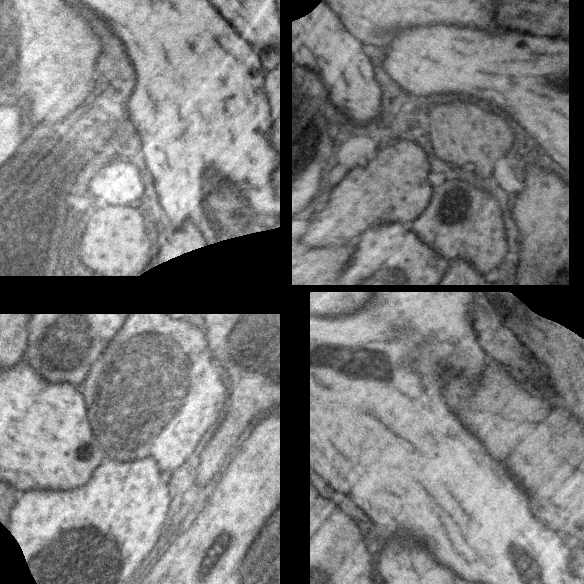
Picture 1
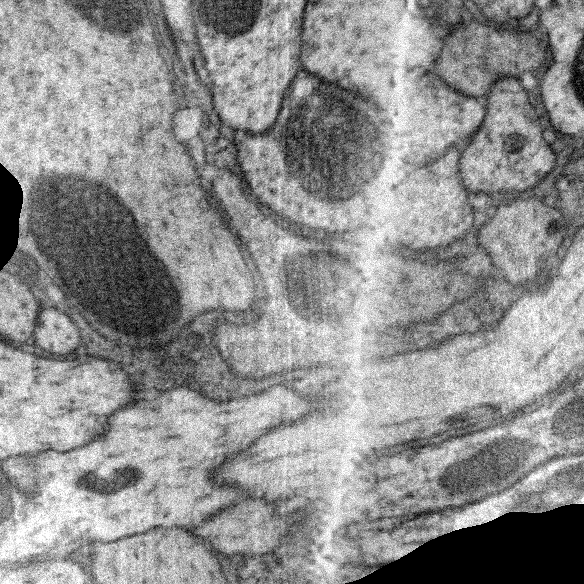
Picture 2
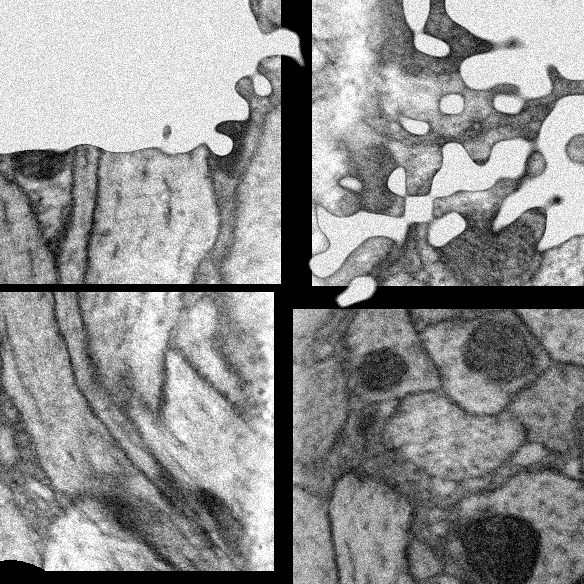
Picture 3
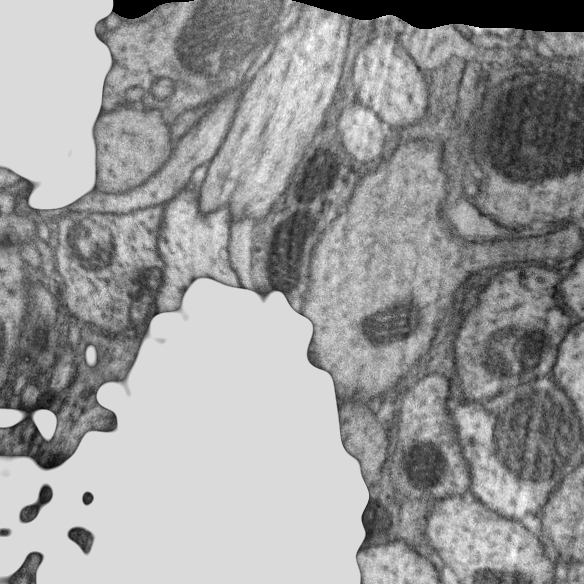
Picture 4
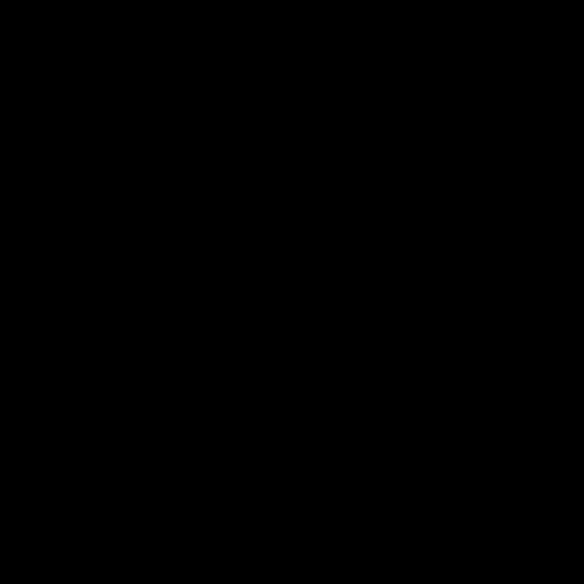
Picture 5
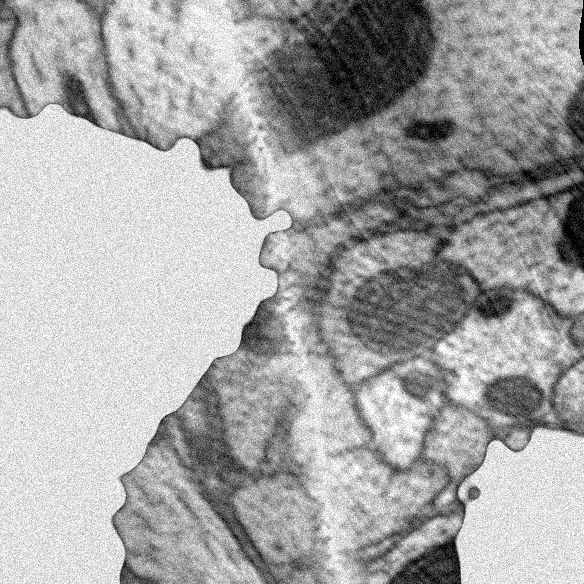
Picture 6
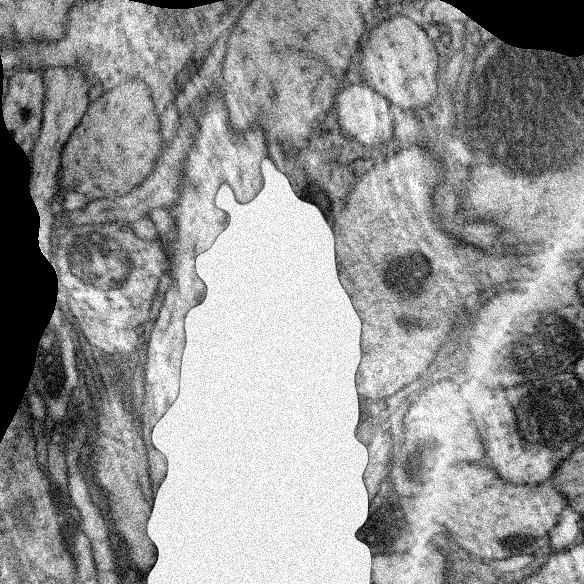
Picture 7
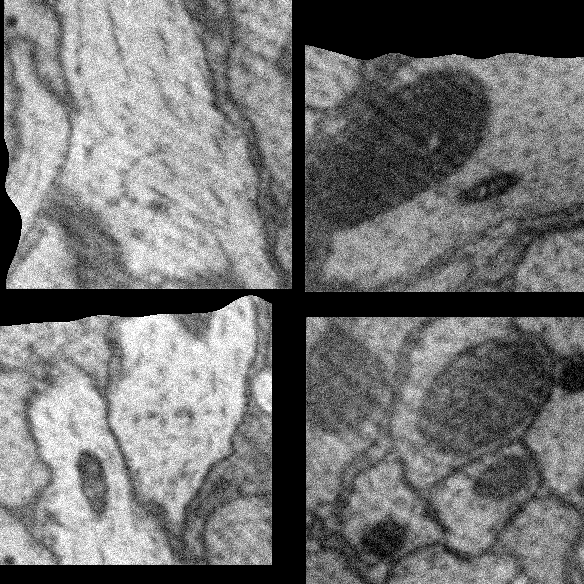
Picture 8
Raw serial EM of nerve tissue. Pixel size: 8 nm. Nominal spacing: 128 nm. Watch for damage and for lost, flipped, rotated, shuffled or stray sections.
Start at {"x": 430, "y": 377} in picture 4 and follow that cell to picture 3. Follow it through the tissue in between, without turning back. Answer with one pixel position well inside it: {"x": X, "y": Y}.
{"x": 388, "y": 357}

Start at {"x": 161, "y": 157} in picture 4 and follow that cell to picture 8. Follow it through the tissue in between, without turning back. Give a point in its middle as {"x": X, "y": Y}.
{"x": 4, "y": 453}

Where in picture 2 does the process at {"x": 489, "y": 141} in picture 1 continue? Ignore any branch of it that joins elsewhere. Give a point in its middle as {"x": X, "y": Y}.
{"x": 521, "y": 233}

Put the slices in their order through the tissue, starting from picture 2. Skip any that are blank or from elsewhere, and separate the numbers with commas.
2, 6, 8, 1, 3, 7, 4

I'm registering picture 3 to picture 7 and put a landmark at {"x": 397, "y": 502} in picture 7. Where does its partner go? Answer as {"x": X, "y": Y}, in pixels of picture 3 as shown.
{"x": 378, "y": 405}

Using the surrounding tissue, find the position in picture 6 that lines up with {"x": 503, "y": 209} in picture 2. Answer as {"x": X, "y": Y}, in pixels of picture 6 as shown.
{"x": 289, "y": 516}

